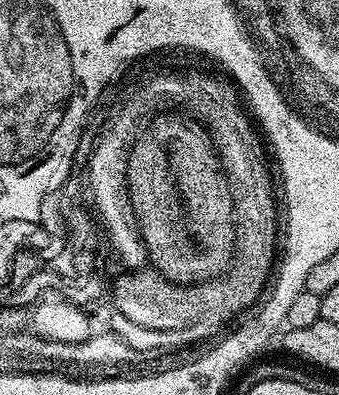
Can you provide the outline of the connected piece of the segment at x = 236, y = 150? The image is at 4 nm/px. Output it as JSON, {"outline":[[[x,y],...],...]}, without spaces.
{"outline":[[[138,58],[120,73],[116,83],[121,87],[121,96],[117,96],[117,108],[113,108],[109,132],[105,132],[105,140],[101,140],[101,152],[97,152],[97,164],[93,164],[101,208],[105,208],[109,224],[113,224],[113,236],[117,236],[121,252],[125,252],[125,264],[133,264],[133,268],[137,268],[133,276],[125,276],[125,280],[121,280],[121,288],[117,288],[117,300],[121,300],[121,308],[125,308],[125,312],[129,312],[133,320],[141,320],[141,326],[150,333],[156,334],[165,328],[201,328],[201,332],[213,332],[213,328],[217,328],[221,320],[233,320],[233,312],[237,312],[237,308],[245,312],[245,304],[249,304],[249,300],[262,299],[257,288],[267,288],[275,268],[275,257],[279,252],[279,248],[276,248],[277,208],[273,205],[273,184],[269,181],[268,170],[265,169],[262,137],[253,133],[253,128],[237,101],[239,92],[232,79],[221,84],[221,80],[205,76],[205,72],[181,68],[176,59],[169,64],[166,72],[149,72],[149,63],[148,59]]]}

